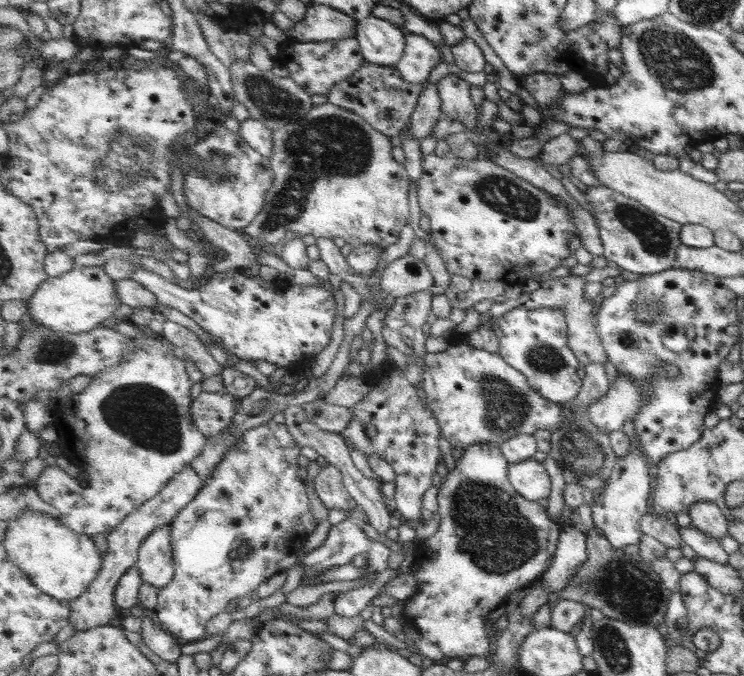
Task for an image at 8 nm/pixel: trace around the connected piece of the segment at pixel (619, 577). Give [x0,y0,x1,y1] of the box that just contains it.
[558,530,672,629]

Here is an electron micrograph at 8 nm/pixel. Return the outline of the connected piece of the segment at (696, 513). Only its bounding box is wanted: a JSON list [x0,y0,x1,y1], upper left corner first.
[688,502,728,543]

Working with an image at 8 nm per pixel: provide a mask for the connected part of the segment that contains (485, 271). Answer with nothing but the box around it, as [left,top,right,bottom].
[418,153,580,284]

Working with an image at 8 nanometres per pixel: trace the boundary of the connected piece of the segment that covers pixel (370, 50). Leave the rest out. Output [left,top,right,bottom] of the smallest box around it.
[358,16,408,67]

